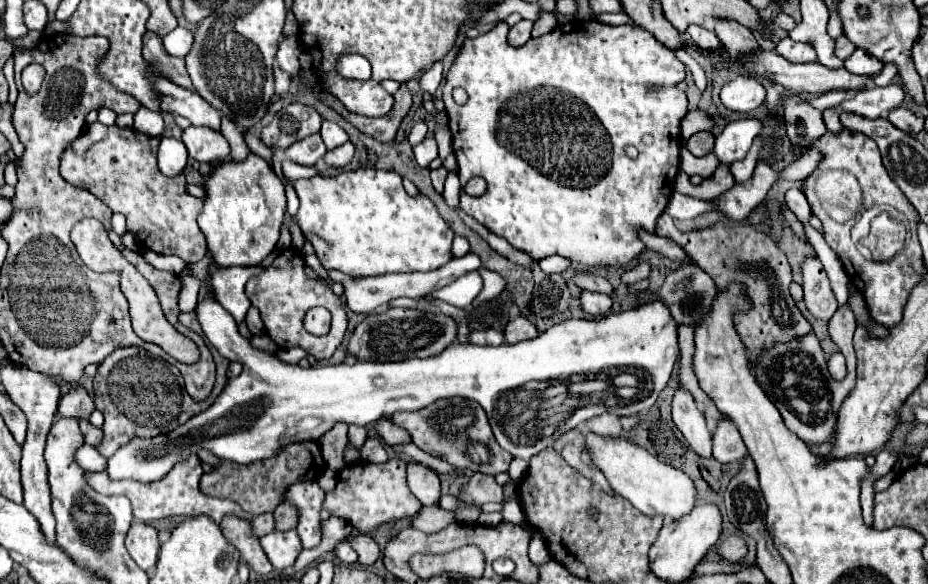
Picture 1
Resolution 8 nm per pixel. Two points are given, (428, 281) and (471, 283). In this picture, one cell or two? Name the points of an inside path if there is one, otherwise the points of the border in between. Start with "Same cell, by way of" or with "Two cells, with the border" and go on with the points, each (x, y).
Two cells, with the border (420, 301), (422, 296), (455, 282), (460, 276), (478, 271)

